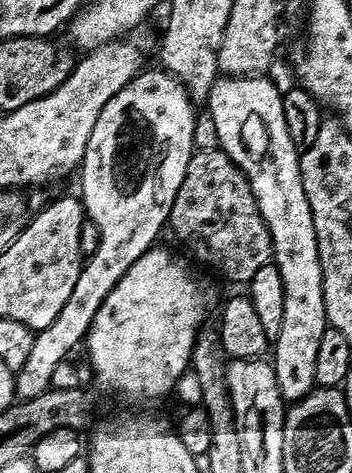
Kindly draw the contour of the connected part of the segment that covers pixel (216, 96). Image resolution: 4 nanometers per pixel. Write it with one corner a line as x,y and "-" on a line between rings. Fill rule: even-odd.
236,75
219,77
212,85
208,100
208,111
216,121
220,150
239,167
248,177
256,205
270,230
274,253
272,261
280,269
280,281
284,281
284,322
280,333
272,340
272,366
276,373
278,388
283,400
302,399
316,384
316,352
320,337
327,329
326,310
324,309
324,289
322,288
322,270
316,245
316,229
312,225
312,209
308,197
304,197
304,185
300,181
298,164
299,148
295,147
292,137
288,137
288,125
284,125
283,92
278,91
270,77
261,75

